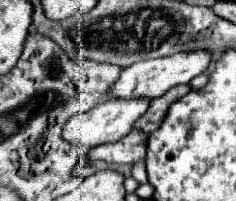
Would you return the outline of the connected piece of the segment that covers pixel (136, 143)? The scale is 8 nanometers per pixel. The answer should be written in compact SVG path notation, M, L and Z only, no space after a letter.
M132 130L130 134L126 134L118 142L96 146L88 152L88 162L76 164L72 174L80 176L84 166L88 166L92 162L106 162L106 164L118 164L118 166L134 164L146 156L146 138L148 138L146 134L138 134L136 130Z

